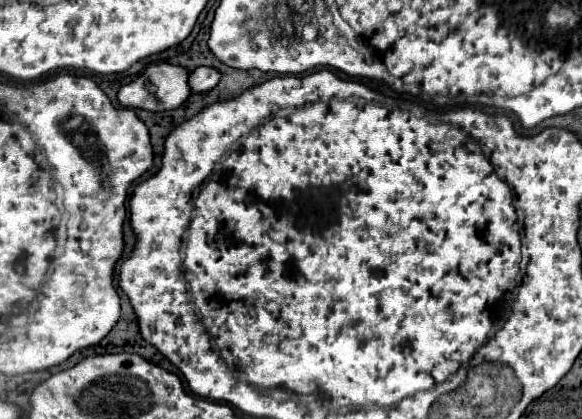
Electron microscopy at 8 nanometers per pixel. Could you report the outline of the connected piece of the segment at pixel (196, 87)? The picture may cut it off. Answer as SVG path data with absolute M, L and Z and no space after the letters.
M197 67L189 77L191 91L193 93L211 91L219 83L219 77L221 77L221 73L215 67Z

